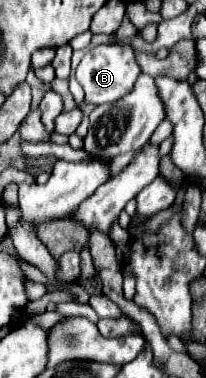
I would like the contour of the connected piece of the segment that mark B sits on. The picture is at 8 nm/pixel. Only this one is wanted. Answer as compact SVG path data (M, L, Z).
M103 43L103 45L91 47L91 51L81 59L81 63L75 71L75 77L85 91L85 101L93 103L93 105L119 101L119 97L125 97L127 93L131 93L139 75L141 75L141 71L139 71L133 47L119 45L119 43Z

